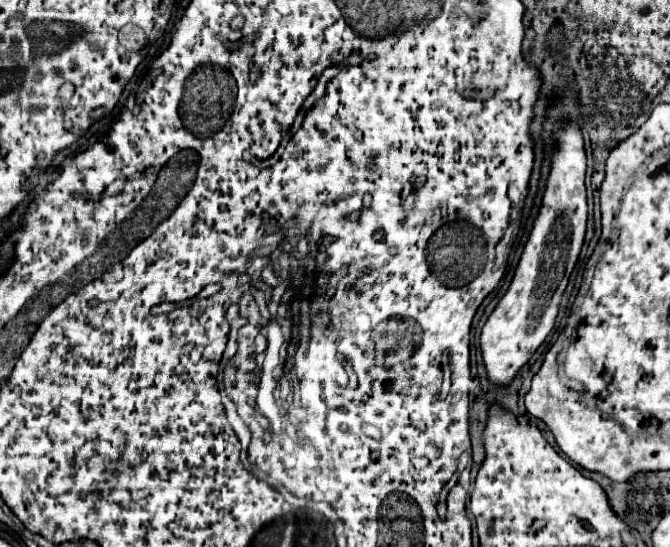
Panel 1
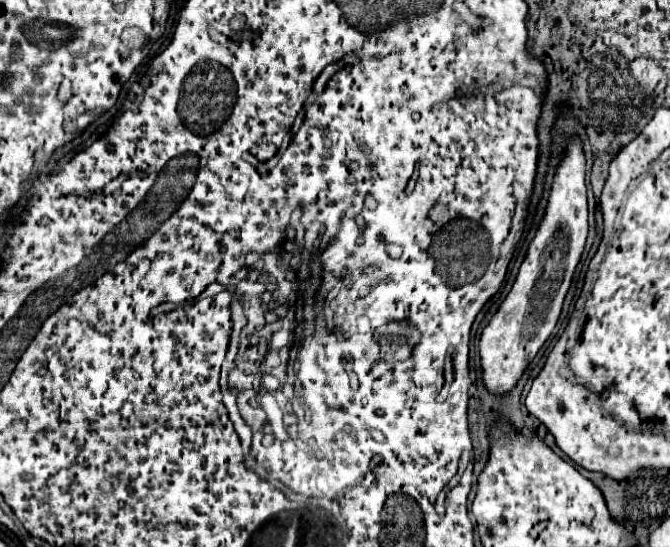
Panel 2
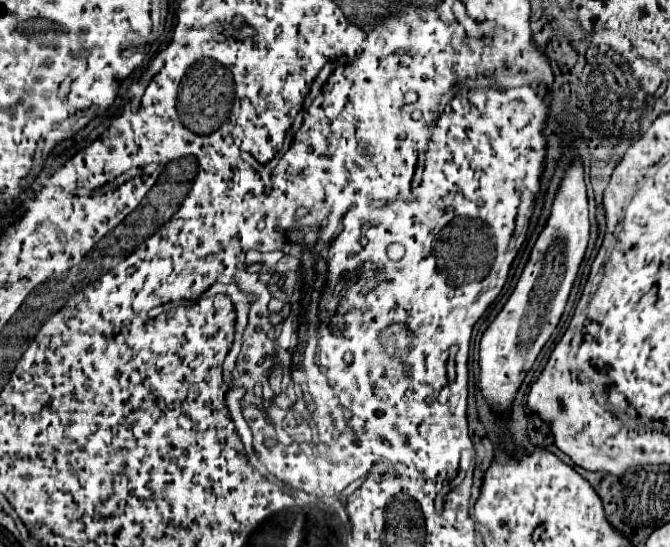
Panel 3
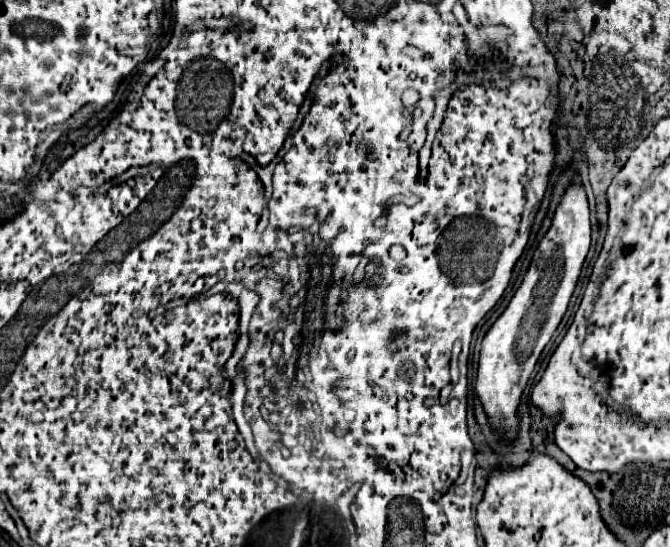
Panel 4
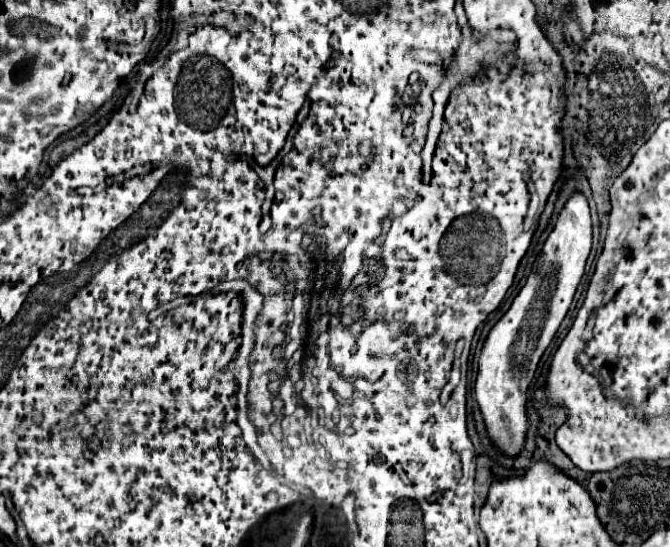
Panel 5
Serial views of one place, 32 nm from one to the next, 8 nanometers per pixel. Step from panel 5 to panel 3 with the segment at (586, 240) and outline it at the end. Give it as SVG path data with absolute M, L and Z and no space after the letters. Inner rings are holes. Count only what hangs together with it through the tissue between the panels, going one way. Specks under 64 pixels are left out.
M574 156L564 168L564 176L558 184L550 216L540 236L536 238L530 258L510 294L504 308L484 330L480 340L480 390L490 404L498 404L500 410L508 410L510 402L522 384L526 372L532 368L538 352L552 336L570 288L574 284L578 266L588 246L590 222L588 222L588 200L584 186L582 158Z

